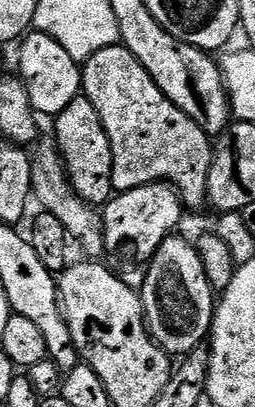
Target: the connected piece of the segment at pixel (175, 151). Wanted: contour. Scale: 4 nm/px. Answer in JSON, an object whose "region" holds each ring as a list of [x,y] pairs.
{"region":[[[122,43],[109,46],[105,50],[97,50],[89,59],[82,61],[83,74],[82,95],[97,110],[101,118],[101,126],[105,126],[105,134],[111,147],[111,187],[116,193],[128,192],[137,186],[166,182],[179,193],[180,200],[188,209],[204,207],[207,204],[207,174],[211,165],[212,141],[207,133],[193,122],[149,78],[149,70],[133,58],[133,54]]]}

